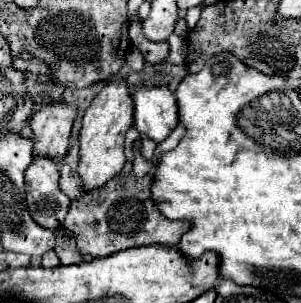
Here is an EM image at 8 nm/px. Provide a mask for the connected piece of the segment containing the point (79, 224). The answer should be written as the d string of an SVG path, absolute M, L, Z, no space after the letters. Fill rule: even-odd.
M118 174L108 180L102 190L86 192L80 200L73 200L62 227L74 237L79 252L82 255L89 254L93 258L103 258L134 246L178 244L182 234L190 230L190 222L164 218L164 214L160 214L156 202L152 200L152 184L152 174Z

